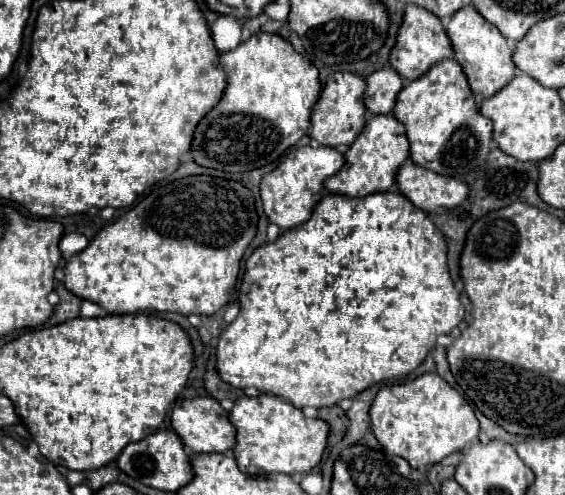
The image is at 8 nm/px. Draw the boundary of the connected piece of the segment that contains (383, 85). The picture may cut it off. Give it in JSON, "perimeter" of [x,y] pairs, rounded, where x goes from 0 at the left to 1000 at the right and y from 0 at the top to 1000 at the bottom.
{"perimeter":[[[671,139],[646,156],[646,168],[646,220],[653,220],[657,228],[692,228],[696,204],[713,176],[713,160],[696,139]]]}

